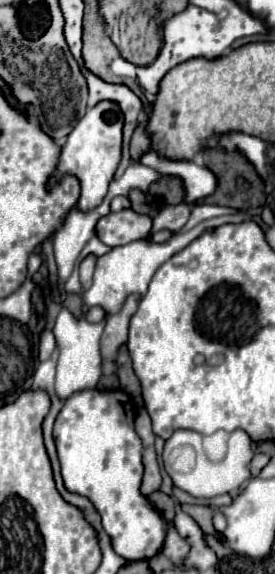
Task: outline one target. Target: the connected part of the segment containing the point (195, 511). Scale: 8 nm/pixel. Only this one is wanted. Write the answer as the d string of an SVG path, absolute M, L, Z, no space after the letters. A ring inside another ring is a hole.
M186 504L184 512L188 512L196 520L196 524L200 524L200 528L202 528L204 534L218 536L216 530L214 530L214 526L212 526L212 516L214 516L212 508L208 508L208 506L196 506L196 504Z

